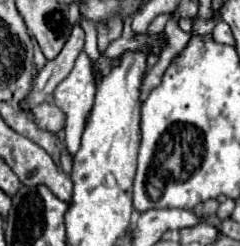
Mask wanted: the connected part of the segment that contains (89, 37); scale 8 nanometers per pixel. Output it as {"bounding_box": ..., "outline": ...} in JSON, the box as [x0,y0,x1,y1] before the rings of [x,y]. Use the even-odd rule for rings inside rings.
{"bounding_box":[81,19,101,67],"outline":[[[87,19],[81,21],[81,27],[83,27],[83,31],[85,31],[85,49],[83,49],[83,51],[89,55],[91,65],[95,67],[97,59],[101,57],[99,51],[97,51],[97,31],[95,31],[95,27],[93,27]]]}

